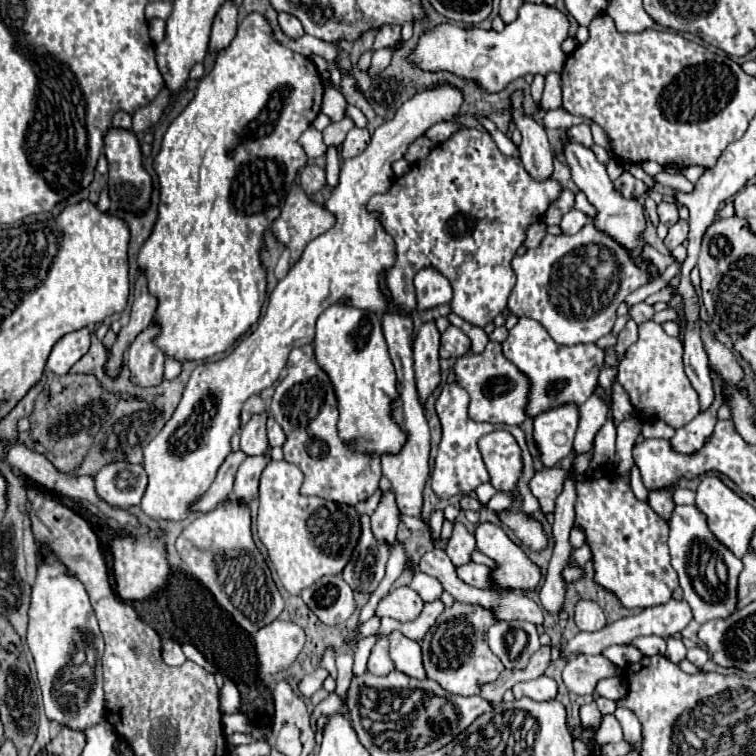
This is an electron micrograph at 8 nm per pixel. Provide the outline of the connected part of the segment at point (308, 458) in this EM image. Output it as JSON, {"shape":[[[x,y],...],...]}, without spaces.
{"shape":[[[311,344],[299,346],[289,354],[287,376],[275,388],[269,410],[287,434],[287,442],[283,444],[285,460],[299,466],[305,474],[305,482],[301,486],[303,496],[319,496],[337,504],[355,506],[377,490],[381,480],[379,456],[375,452],[367,454],[361,450],[351,450],[351,442],[343,442],[339,438],[335,388],[325,370],[317,364]]]}

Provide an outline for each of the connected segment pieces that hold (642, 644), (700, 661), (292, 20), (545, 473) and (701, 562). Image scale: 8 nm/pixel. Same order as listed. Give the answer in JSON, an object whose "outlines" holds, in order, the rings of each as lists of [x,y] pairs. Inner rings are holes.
{"outlines":[[[[643,636],[643,638],[635,638],[631,646],[639,648],[645,656],[655,656],[655,654],[665,654],[667,642],[659,636]]],[[[695,646],[695,648],[687,650],[687,660],[689,660],[689,662],[693,662],[697,668],[701,668],[701,666],[709,660],[709,656],[707,656],[707,652],[705,652],[703,648]]],[[[281,12],[281,14],[279,14],[279,24],[281,24],[281,30],[283,30],[287,36],[291,36],[291,38],[303,36],[303,26],[301,26],[301,22],[299,22],[293,14]]],[[[559,466],[537,470],[535,476],[529,480],[529,490],[539,500],[541,512],[545,516],[555,512],[555,500],[563,492],[563,484],[567,480],[569,480],[569,470]]],[[[675,506],[671,512],[669,524],[669,550],[671,550],[671,564],[679,574],[681,590],[685,602],[693,610],[693,618],[699,624],[705,624],[713,618],[727,618],[735,612],[735,594],[737,594],[737,576],[739,576],[739,558],[723,546],[715,534],[709,530],[707,516],[697,506]],[[703,554],[711,554],[711,560],[705,560]],[[717,564],[727,568],[727,576],[717,576]]]]}

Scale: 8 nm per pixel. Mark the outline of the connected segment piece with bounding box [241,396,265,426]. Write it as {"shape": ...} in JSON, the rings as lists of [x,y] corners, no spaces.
{"shape":[[[251,396],[251,398],[243,404],[243,410],[241,410],[241,424],[245,426],[253,414],[259,414],[259,412],[263,412],[263,410],[265,410],[263,400],[261,400],[259,396]]]}

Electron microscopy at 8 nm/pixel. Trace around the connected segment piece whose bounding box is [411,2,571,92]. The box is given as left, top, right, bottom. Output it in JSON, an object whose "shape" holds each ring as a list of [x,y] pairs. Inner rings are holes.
{"shape":[[[523,2],[519,8],[519,18],[515,22],[511,22],[511,26],[505,26],[505,30],[493,32],[493,30],[481,30],[481,28],[471,28],[471,30],[463,30],[459,26],[453,24],[441,24],[437,28],[433,28],[431,32],[423,34],[415,52],[411,54],[411,60],[421,66],[423,70],[447,70],[465,78],[475,78],[479,80],[481,88],[487,92],[499,92],[503,90],[509,82],[525,76],[525,74],[549,74],[549,72],[561,72],[563,64],[565,64],[565,52],[561,48],[561,44],[567,40],[569,36],[569,18],[565,12],[557,10],[555,6],[547,6],[547,4],[531,4],[531,2]]]}

